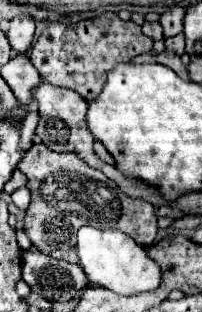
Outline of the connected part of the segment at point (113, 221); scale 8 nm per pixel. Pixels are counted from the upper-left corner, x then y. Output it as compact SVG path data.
M44 143L32 145L18 163L18 169L28 177L26 187L32 195L24 231L40 253L52 255L54 249L72 249L76 245L76 233L84 225L96 229L120 229L142 247L150 247L156 239L158 227L154 207L144 199L134 199L122 193L114 181L80 161L74 153L54 153Z

